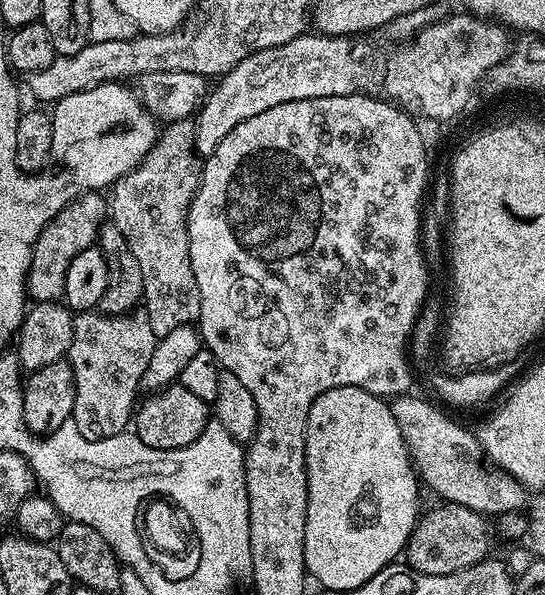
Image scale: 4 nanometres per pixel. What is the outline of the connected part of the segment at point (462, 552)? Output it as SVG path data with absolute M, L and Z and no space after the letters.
M455 503L438 506L442 507L427 515L425 512L415 523L404 548L405 566L425 575L451 575L457 571L467 571L491 558L490 546L494 543L494 535L490 532L491 520L487 516Z

